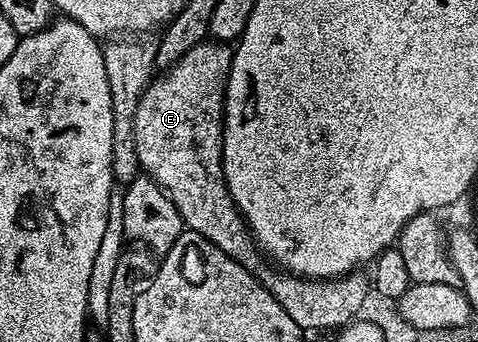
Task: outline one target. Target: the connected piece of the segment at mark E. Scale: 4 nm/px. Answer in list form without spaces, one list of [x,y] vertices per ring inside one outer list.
[[[206,40],[195,44],[191,52],[182,56],[168,70],[158,73],[142,92],[139,108],[135,108],[135,153],[141,170],[158,182],[168,198],[173,201],[179,216],[188,229],[199,232],[215,248],[219,248],[231,260],[247,269],[260,271],[263,255],[253,241],[253,235],[245,219],[237,210],[235,200],[225,183],[221,153],[223,152],[223,128],[225,127],[225,89],[233,50],[224,42]]]

